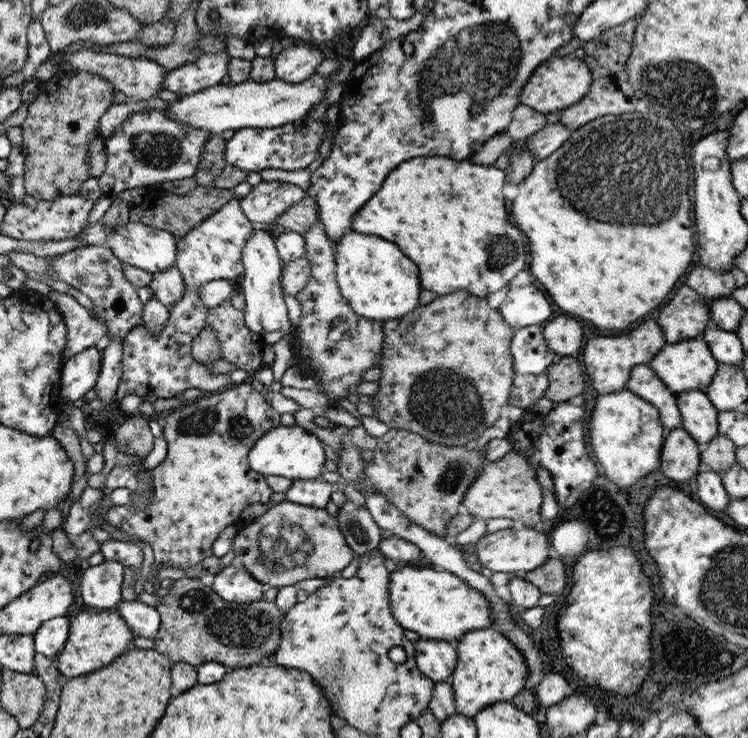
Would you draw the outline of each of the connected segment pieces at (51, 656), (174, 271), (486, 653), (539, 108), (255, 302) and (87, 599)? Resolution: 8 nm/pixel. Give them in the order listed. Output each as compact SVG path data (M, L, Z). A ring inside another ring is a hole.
M58 617L43 622L33 632L35 653L45 656L48 660L55 660L67 641L69 622L65 617Z
M169 266L161 272L153 273L148 287L153 291L154 297L169 309L183 294L183 279L181 278L178 268Z
M487 628L465 632L453 647L456 650L457 663L448 682L453 689L453 701L459 715L467 719L474 718L481 708L495 702L511 701L523 688L533 687L533 683L529 683L524 657L499 631Z
M572 55L551 56L531 73L519 93L520 105L527 106L543 115L563 111L581 100L591 84L590 70L582 59Z
M252 230L250 236L248 236L247 238L246 243L243 244L243 251L241 251L241 264L243 264L243 272L239 279L241 280L241 292L243 293L243 303L245 303L245 306L243 306L242 310L243 322L247 325L247 328L249 330L255 333L263 334L264 332L279 332L279 330L282 330L284 334L287 334L290 330L289 319L287 318L286 304L283 302L283 290L280 286L280 274L283 262L279 258L279 255L277 255L276 247L274 244L274 238L269 232L267 232L267 230Z
M103 560L98 565L87 567L81 576L81 582L79 582L81 602L97 610L115 609L120 604L120 600L123 599L120 595L123 567L121 562L115 562L115 560Z

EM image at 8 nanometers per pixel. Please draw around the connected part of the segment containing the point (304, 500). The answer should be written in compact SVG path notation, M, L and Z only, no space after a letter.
M320 477L311 480L291 480L291 486L284 492L287 501L311 508L325 509L334 486Z

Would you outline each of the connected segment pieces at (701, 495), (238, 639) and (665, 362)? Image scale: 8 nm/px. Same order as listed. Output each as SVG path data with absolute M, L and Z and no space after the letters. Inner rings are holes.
M702 467L695 474L695 484L695 498L707 510L723 512L727 508L730 498L721 484L720 474Z
M183 578L165 584L161 591L161 603L155 606L160 617L160 626L155 632L154 650L164 655L171 663L185 663L196 668L205 662L215 662L230 670L259 665L263 658L270 657L278 648L284 614L274 604L263 598L247 604L224 602L211 587L203 586L199 579Z
M685 338L673 344L665 343L663 348L647 362L647 366L661 379L661 382L672 393L687 392L687 390L699 390L709 386L711 376L715 376L717 362L711 356L707 345L701 338Z

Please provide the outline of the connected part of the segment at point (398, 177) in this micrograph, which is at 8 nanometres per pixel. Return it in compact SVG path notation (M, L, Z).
M446 156L407 160L393 168L383 180L379 192L375 192L375 196L371 196L355 212L349 230L356 234L379 236L397 244L399 250L419 266L421 289L435 294L465 290L479 298L486 298L488 294L509 286L511 278L523 270L529 256L527 236L523 236L523 232L519 232L509 222L505 210L505 200L501 194L505 182L506 174L501 170L471 164L469 158L461 162L455 162Z

